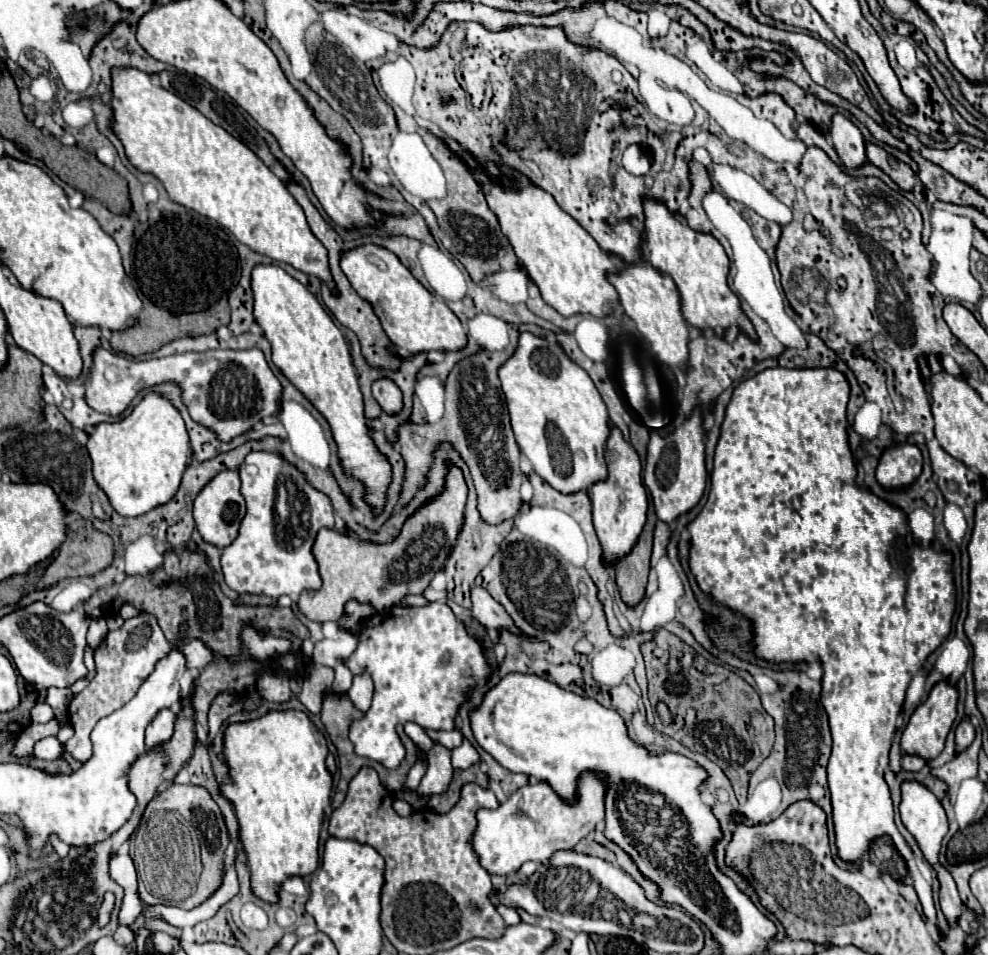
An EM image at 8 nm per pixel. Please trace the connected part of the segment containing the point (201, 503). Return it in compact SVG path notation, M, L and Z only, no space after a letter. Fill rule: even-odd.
M222 471L218 473L208 485L206 489L202 489L202 493L198 493L196 501L194 501L194 521L196 521L196 529L200 531L202 539L218 549L228 547L236 537L238 537L238 529L240 523L246 515L246 505L244 505L244 497L240 493L240 477L238 471Z

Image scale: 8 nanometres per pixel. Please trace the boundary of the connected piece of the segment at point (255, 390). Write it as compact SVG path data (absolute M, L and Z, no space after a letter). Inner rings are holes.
M98 349L94 353L92 379L86 385L86 401L92 409L120 417L134 397L148 387L160 383L176 383L182 391L182 401L188 407L190 417L212 431L216 439L228 443L252 429L256 421L264 417L276 417L280 413L282 385L272 373L264 353L260 349L246 351L204 351L204 353L182 353L162 359L126 359L114 351Z

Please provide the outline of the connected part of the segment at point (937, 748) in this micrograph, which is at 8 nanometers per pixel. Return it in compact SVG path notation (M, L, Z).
M946 681L934 685L934 689L930 691L928 701L922 703L922 705L914 711L914 715L912 715L912 719L910 719L910 723L908 723L908 727L906 727L904 733L902 733L902 739L900 739L902 751L904 751L906 755L922 757L924 761L930 761L930 759L938 757L938 755L942 753L942 749L944 749L946 735L948 735L948 731L950 731L950 727L952 727L952 723L954 723L954 719L956 719L956 701L958 701L958 691L956 691L956 687L948 685Z

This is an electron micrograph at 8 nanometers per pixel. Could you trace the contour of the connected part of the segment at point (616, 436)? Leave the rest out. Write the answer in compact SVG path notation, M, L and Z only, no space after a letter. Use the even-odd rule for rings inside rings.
M612 427L608 449L610 449L608 451L610 477L594 485L594 489L590 489L590 499L592 499L592 511L594 511L594 529L602 547L602 563L604 567L614 569L620 563L620 559L624 559L638 543L638 537L646 523L648 497L642 485L642 465L640 465L638 453L634 451L630 443L624 441L620 429L616 427Z

